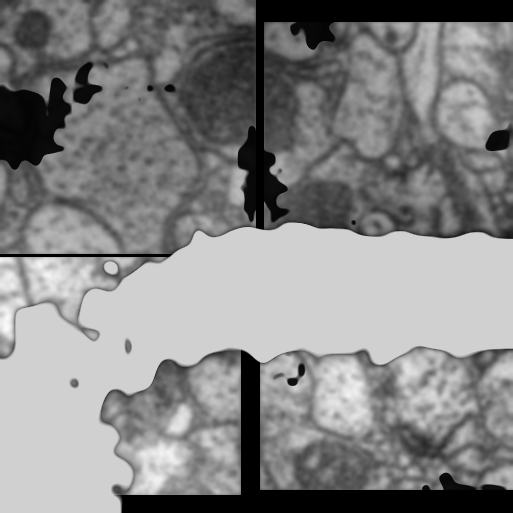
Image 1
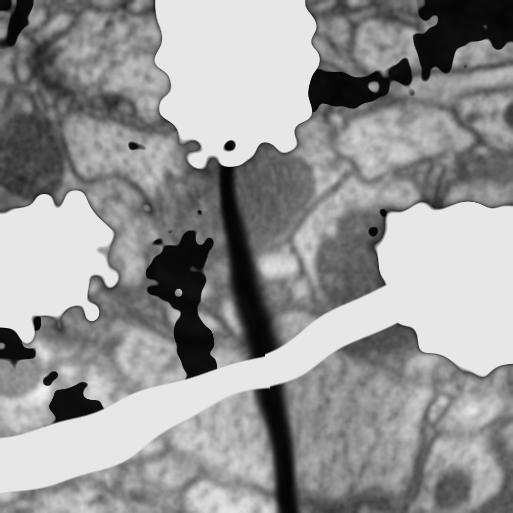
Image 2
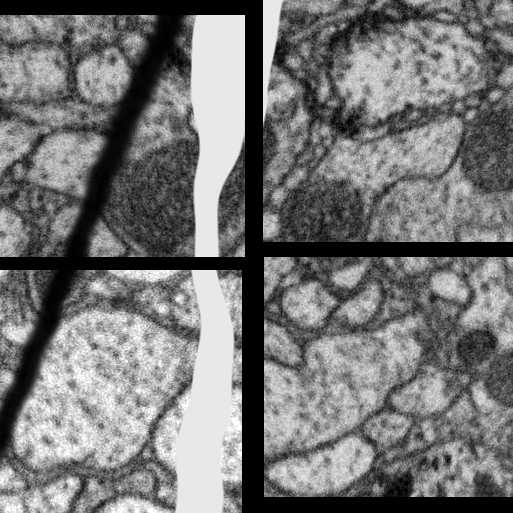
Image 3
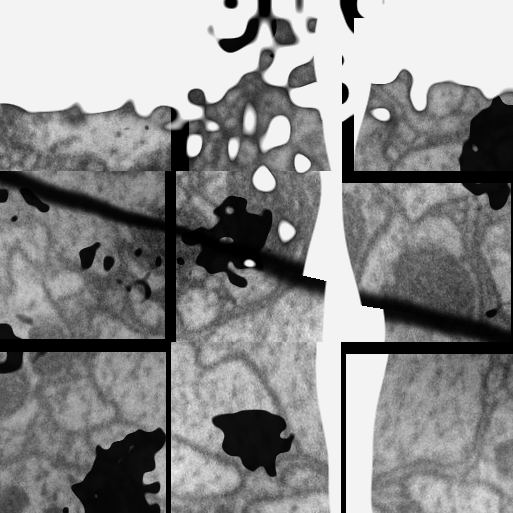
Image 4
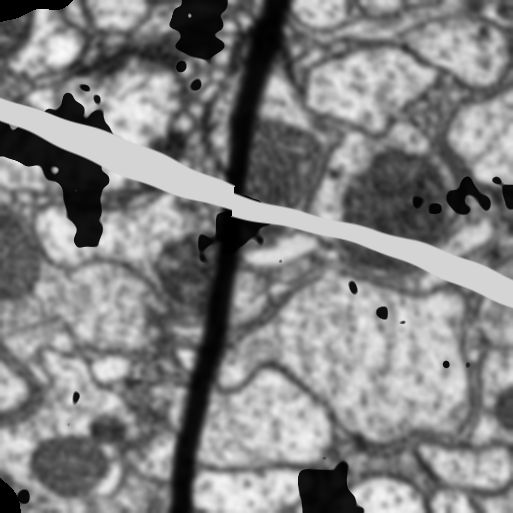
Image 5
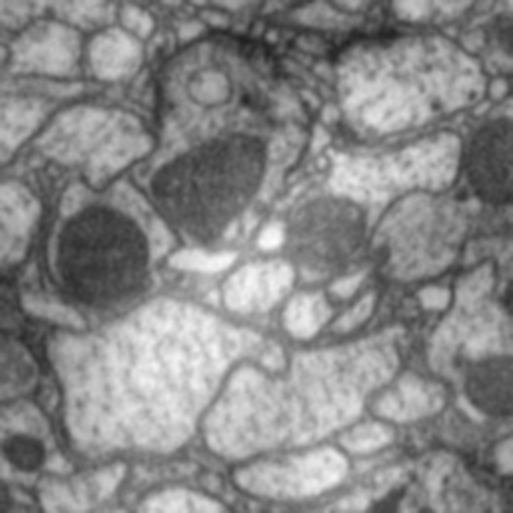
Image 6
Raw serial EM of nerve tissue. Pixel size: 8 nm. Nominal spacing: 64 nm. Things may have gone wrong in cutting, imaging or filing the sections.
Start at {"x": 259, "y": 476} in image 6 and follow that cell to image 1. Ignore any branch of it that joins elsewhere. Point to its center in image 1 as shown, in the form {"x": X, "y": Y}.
{"x": 0, "y": 291}

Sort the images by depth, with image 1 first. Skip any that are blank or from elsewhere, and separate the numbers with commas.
1, 2, 4, 3, 5, 6

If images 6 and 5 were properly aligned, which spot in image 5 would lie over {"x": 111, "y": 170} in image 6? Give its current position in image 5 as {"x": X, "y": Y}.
{"x": 357, "y": 119}

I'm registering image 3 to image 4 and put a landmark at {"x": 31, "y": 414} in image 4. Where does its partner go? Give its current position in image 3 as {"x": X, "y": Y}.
{"x": 477, "y": 403}

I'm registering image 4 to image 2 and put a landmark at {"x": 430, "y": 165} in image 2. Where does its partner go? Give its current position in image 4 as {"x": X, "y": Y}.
{"x": 465, "y": 208}

